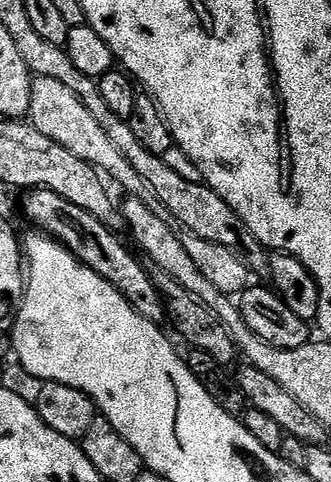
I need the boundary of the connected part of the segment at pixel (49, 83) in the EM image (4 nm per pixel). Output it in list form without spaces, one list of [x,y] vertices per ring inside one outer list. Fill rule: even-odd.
[[[41,75],[33,78],[27,118],[32,127],[38,129],[38,133],[50,137],[50,141],[58,141],[58,145],[62,145],[62,149],[70,149],[70,153],[74,153],[74,157],[82,157],[82,161],[99,169],[113,184],[115,184],[114,182],[121,183],[130,194],[137,195],[141,199],[123,200],[122,203],[127,230],[129,232],[132,230],[133,240],[131,239],[131,242],[137,248],[140,246],[156,262],[155,266],[159,270],[174,277],[174,281],[178,281],[189,293],[208,306],[224,322],[228,332],[237,336],[240,324],[243,324],[244,321],[242,313],[239,306],[233,300],[231,303],[216,287],[243,289],[249,286],[249,269],[239,254],[233,248],[223,247],[214,241],[206,241],[202,237],[198,237],[198,233],[181,230],[179,239],[168,228],[177,226],[174,213],[170,213],[170,209],[166,209],[162,205],[162,201],[158,201],[158,197],[152,192],[150,185],[146,185],[146,181],[142,181],[142,177],[138,177],[134,165],[130,165],[130,161],[126,161],[126,157],[122,157],[122,153],[118,153],[114,141],[110,141],[110,137],[106,137],[106,129],[102,129],[102,125],[98,125],[98,121],[94,121],[94,113],[90,113],[90,109],[86,109],[86,105],[82,105],[80,98],[70,89],[66,89],[66,85],[62,85],[62,81],[54,81],[54,77],[42,77]],[[200,271],[208,271],[209,280]]]

